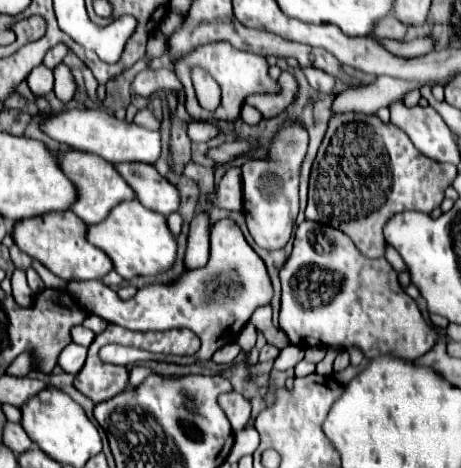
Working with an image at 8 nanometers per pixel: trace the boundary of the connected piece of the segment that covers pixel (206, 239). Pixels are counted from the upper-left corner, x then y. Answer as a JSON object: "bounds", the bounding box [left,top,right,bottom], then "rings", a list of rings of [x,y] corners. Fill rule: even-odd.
{"bounds":[186,213,210,269],"rings":[[[198,213],[190,223],[188,249],[186,249],[186,267],[198,269],[208,263],[210,257],[210,213]]]}

